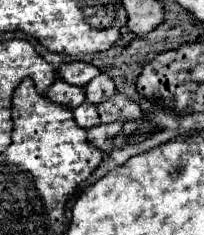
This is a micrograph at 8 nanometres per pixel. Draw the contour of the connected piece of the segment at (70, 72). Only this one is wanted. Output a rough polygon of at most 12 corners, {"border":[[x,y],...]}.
{"border":[[66,63],[60,77],[76,87],[86,87],[100,69],[82,63]]}

